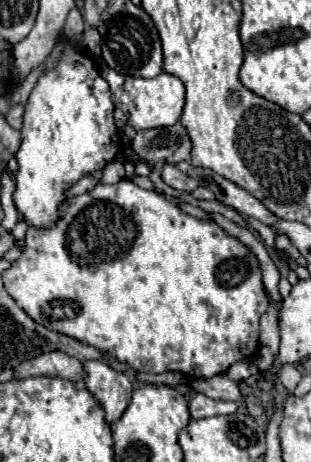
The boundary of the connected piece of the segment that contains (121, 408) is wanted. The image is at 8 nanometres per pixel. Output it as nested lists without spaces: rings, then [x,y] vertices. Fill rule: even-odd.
[[[86,361],[84,383],[86,383],[86,389],[102,405],[106,423],[114,425],[130,403],[132,381],[124,373],[114,371],[104,361]]]

